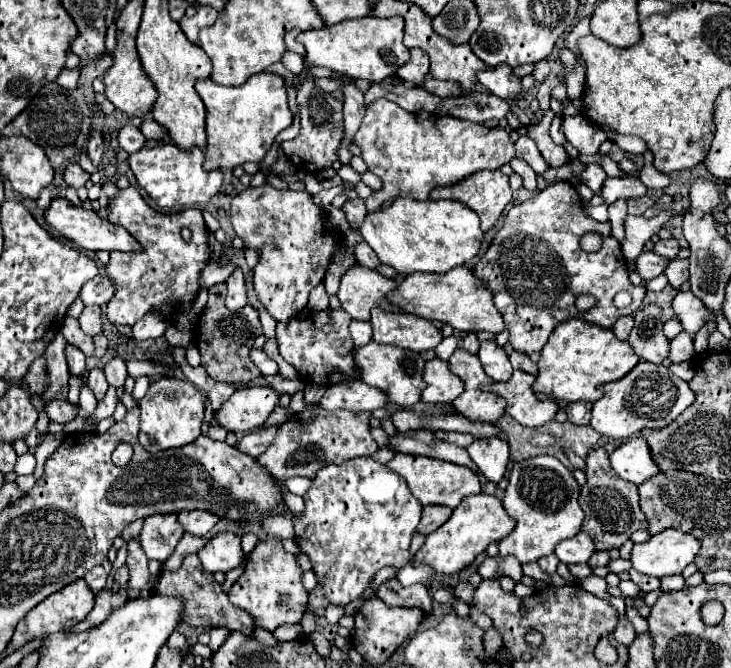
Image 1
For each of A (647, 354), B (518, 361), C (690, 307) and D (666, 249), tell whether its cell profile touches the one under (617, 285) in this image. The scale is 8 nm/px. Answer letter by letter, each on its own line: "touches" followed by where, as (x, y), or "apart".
A: touches (639, 308)
B: touches (521, 351)
C: apart
D: apart

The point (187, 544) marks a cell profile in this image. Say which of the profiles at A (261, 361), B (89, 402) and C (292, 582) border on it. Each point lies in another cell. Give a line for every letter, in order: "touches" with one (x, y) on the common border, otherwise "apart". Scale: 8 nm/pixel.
A: apart
B: apart
C: apart

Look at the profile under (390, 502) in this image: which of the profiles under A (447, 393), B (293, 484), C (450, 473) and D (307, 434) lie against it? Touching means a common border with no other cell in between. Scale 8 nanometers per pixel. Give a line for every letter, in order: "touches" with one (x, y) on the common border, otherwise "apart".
A: apart
B: touches (308, 487)
C: touches (406, 484)
D: touches (338, 463)

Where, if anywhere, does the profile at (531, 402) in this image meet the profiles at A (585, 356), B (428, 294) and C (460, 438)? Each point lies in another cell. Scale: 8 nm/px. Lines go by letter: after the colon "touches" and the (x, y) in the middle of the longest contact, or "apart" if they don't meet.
A: touches (542, 397)
B: apart
C: apart

